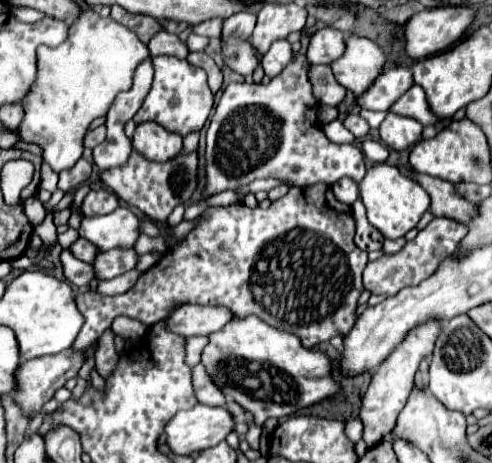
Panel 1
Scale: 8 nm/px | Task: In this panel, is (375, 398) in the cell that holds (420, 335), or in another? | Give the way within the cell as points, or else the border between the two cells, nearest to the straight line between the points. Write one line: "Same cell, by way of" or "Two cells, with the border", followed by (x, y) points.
Same cell, by way of (419, 346)

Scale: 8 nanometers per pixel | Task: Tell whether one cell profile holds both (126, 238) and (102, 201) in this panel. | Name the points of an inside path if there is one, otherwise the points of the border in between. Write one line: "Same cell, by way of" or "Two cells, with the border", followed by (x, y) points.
Two cells, with the border (84, 217), (110, 214), (111, 212), (113, 212), (113, 210), (116, 210), (121, 204)

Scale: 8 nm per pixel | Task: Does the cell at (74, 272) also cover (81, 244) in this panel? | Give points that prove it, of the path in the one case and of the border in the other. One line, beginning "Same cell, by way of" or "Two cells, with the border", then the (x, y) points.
Two cells, with the border (69, 249), (73, 251), (73, 254), (77, 258), (79, 258), (79, 260), (82, 260), (83, 262), (93, 265)

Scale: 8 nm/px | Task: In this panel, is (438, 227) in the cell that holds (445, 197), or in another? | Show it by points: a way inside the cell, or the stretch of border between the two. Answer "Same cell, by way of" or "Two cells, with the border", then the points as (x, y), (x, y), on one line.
Two cells, with the border (436, 217), (446, 216), (447, 218), (457, 219), (458, 221), (464, 222), (466, 225), (468, 225)

